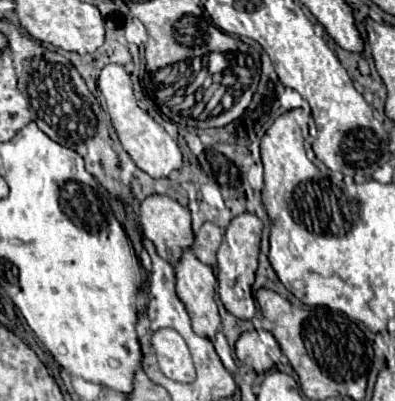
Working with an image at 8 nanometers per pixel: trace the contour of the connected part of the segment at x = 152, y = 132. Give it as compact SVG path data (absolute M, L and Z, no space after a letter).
M116 63L106 65L98 77L98 89L102 91L102 95L106 99L106 111L112 119L112 125L118 133L118 139L120 139L124 151L132 157L132 161L142 171L146 171L154 179L162 179L162 177L168 177L170 171L180 169L182 153L180 153L176 141L164 131L162 125L158 125L146 111L142 111L138 107L136 97L132 93L132 81L122 65L116 65Z

